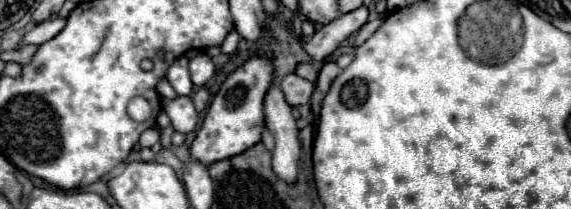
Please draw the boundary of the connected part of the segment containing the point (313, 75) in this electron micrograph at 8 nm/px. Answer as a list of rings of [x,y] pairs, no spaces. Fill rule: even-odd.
[[[310,62],[298,64],[298,66],[296,66],[296,74],[298,74],[300,78],[310,80],[310,82],[316,82],[316,78],[318,78],[318,70],[316,70],[316,66],[310,64]]]

